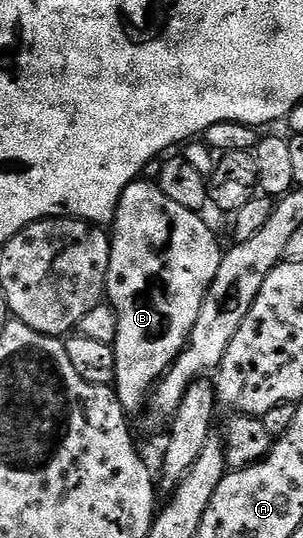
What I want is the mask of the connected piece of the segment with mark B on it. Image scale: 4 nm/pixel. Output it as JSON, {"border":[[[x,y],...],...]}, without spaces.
{"border":[[[136,180],[128,184],[121,200],[115,209],[115,220],[109,230],[111,239],[111,255],[109,256],[109,272],[107,273],[107,288],[105,291],[106,301],[115,310],[117,316],[117,336],[115,337],[115,359],[117,368],[115,369],[115,380],[113,389],[119,398],[128,415],[135,416],[139,409],[148,405],[149,399],[154,391],[156,382],[166,374],[168,368],[179,359],[179,353],[187,347],[189,336],[193,332],[193,324],[197,324],[197,312],[201,312],[201,304],[205,300],[205,292],[209,284],[213,284],[213,276],[217,276],[217,268],[221,268],[224,247],[219,247],[219,242],[215,239],[215,234],[211,231],[209,223],[203,219],[202,213],[183,207],[182,204],[176,204],[161,192],[161,188],[154,181]]]}

